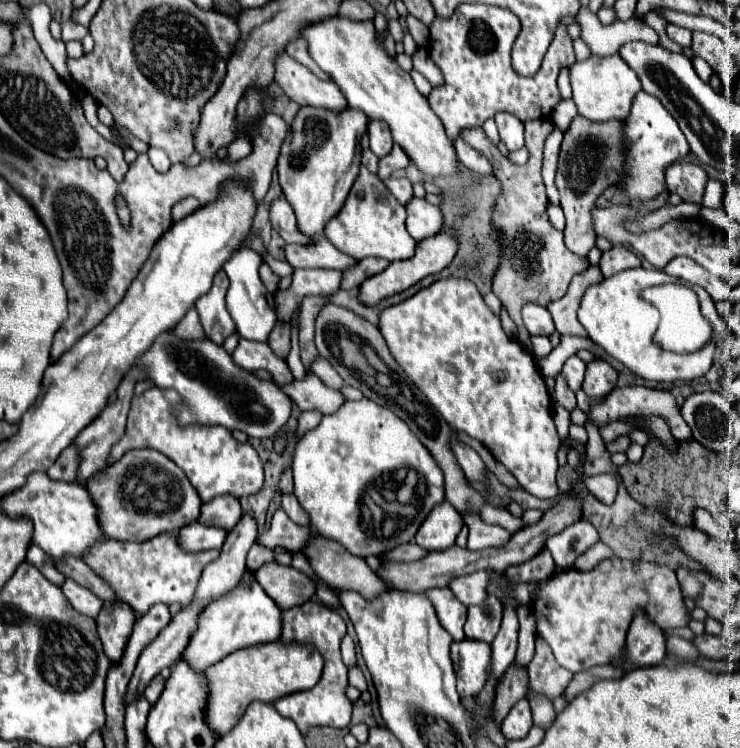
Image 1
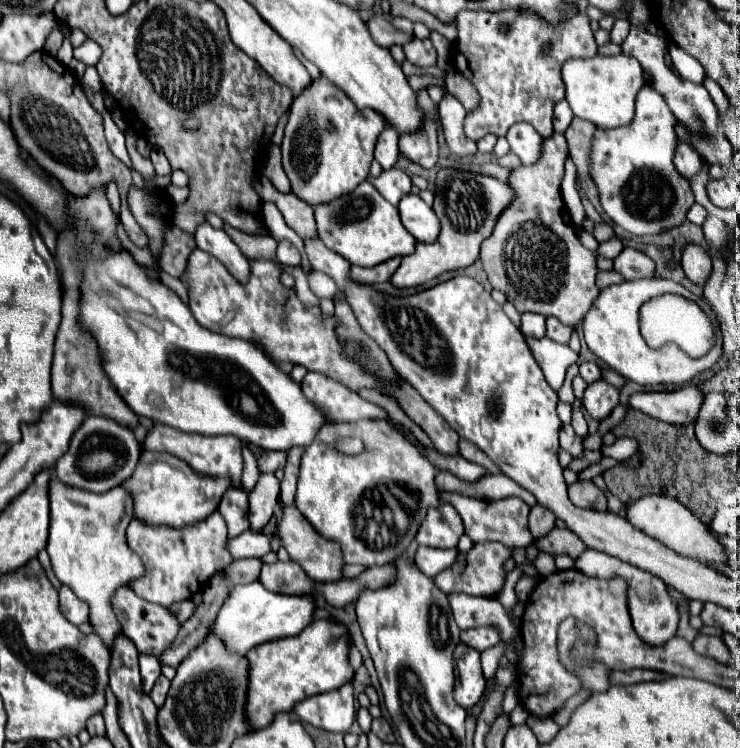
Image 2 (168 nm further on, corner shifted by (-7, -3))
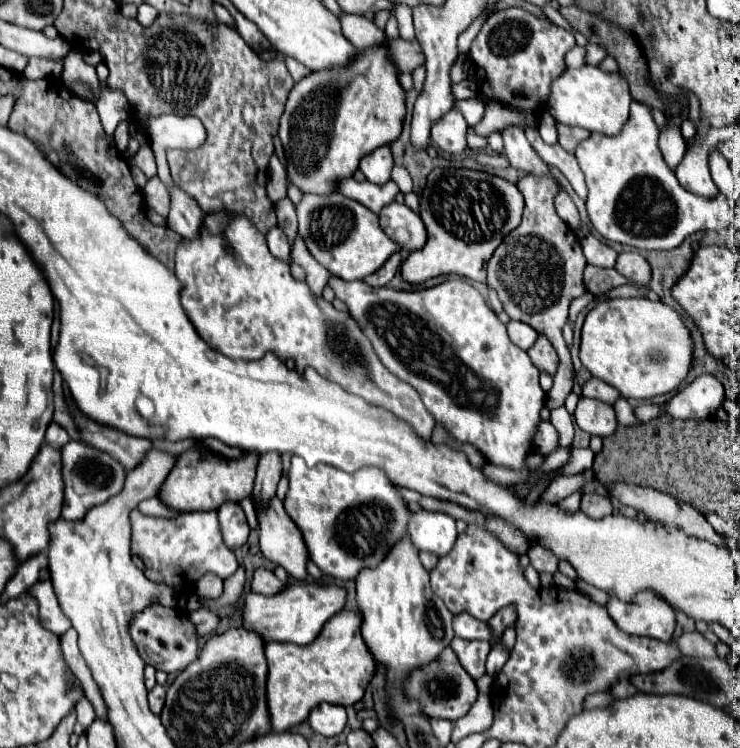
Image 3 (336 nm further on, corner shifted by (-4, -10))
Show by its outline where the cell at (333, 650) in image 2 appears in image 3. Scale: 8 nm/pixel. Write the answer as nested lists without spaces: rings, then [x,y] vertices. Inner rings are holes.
[[[339,611],[333,615],[321,629],[321,635],[315,637],[313,643],[309,645],[293,645],[293,643],[277,643],[271,641],[265,645],[265,657],[269,665],[267,673],[267,709],[269,709],[269,719],[271,719],[271,729],[273,731],[287,731],[293,725],[299,725],[307,719],[309,711],[317,707],[319,703],[335,703],[335,705],[355,705],[361,701],[367,683],[373,677],[373,657],[367,649],[367,645],[361,639],[361,615],[351,613],[351,611]]]

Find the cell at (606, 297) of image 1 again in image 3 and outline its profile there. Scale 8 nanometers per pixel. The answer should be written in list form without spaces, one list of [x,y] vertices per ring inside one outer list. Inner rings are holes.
[[[629,297],[629,299],[607,299],[607,301],[599,301],[585,317],[585,323],[583,323],[583,331],[581,331],[581,351],[579,351],[579,359],[583,363],[585,369],[591,371],[593,377],[613,385],[621,395],[625,395],[627,399],[633,397],[633,399],[649,399],[649,397],[655,397],[655,395],[665,395],[665,393],[671,393],[675,391],[685,379],[687,379],[687,373],[691,371],[691,365],[693,365],[693,337],[691,337],[691,331],[687,329],[687,325],[683,325],[683,317],[669,305],[665,305],[663,301],[651,301],[647,297]]]

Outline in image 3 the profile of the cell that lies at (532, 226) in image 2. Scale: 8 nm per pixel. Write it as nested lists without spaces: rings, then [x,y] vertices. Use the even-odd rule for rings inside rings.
[[[537,175],[521,177],[517,181],[517,187],[525,197],[523,221],[515,231],[511,231],[503,239],[499,249],[489,259],[487,285],[499,295],[503,309],[511,319],[523,321],[531,325],[537,333],[547,335],[553,347],[557,349],[559,369],[555,371],[555,383],[547,393],[547,405],[545,405],[549,411],[553,411],[565,403],[573,387],[575,369],[561,329],[567,321],[569,303],[587,293],[583,285],[583,269],[587,261],[575,231],[555,211],[553,199],[557,197],[559,187],[551,179]]]

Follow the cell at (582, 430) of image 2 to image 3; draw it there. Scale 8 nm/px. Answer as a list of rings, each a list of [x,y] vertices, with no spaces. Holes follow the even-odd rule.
[[[565,407],[553,409],[553,411],[551,411],[551,423],[553,423],[555,429],[559,431],[559,445],[561,445],[561,447],[571,445],[571,441],[573,441],[573,421],[571,421],[569,411],[567,411]]]

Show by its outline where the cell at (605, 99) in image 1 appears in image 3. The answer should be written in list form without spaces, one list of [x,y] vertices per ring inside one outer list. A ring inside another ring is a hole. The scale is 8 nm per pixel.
[[[585,65],[579,69],[567,69],[553,81],[547,109],[563,125],[583,127],[587,131],[597,131],[613,137],[627,123],[631,101],[633,97],[629,83],[619,71],[607,73],[597,65]]]

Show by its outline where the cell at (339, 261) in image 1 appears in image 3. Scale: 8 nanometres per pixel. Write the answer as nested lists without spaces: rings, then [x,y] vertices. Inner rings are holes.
[[[273,227],[269,233],[267,233],[267,245],[269,245],[269,251],[275,259],[283,259],[283,261],[291,261],[291,249],[289,249],[289,241],[287,241],[287,235],[283,233],[281,227]]]

